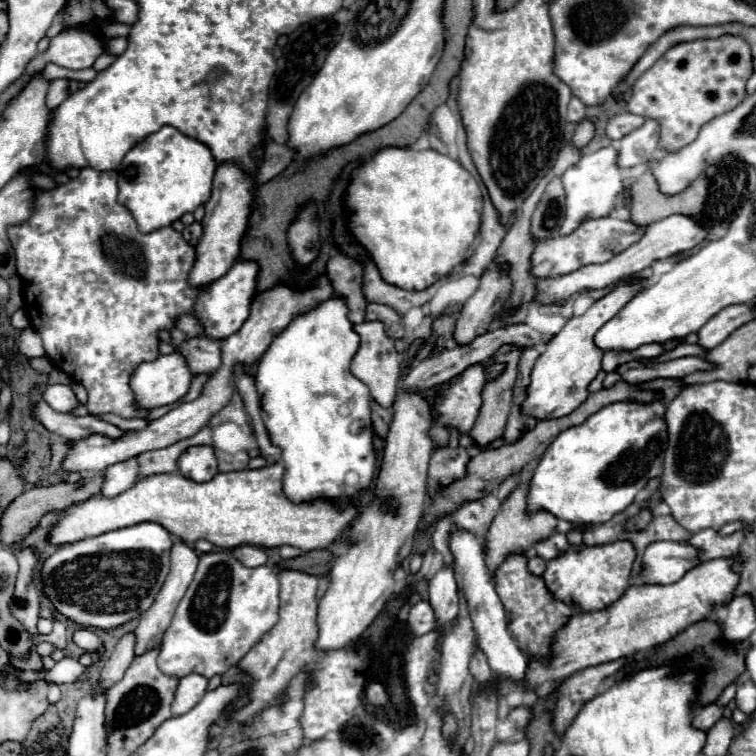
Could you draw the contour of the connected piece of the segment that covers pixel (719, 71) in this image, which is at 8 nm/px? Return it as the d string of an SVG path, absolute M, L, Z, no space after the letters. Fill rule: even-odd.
M719 37L719 39L705 39L705 41L691 41L681 43L669 49L651 69L647 69L633 85L633 95L627 103L627 111L657 119L661 125L661 151L677 151L697 139L699 129L709 123L711 119L729 113L735 109L745 97L745 83L753 75L753 55L749 45L741 41L741 37Z

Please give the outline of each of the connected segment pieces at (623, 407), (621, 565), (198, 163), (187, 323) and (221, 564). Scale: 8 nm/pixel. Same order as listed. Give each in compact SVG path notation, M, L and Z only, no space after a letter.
M655 397L649 403L641 401L621 401L607 405L605 409L597 411L593 417L583 421L581 425L575 425L555 437L555 441L549 445L545 455L541 457L533 479L531 489L527 497L527 509L539 511L545 509L553 513L559 519L567 519L577 525L597 525L609 521L615 513L625 511L637 493L651 481L653 477L663 473L663 455L661 447L669 439L667 423L663 419L665 415L665 401Z
M615 541L609 545L595 545L595 547L581 545L579 549L571 547L567 553L547 561L543 579L553 597L557 597L557 601L563 603L573 601L585 613L605 611L627 591L631 583L633 563L635 563L635 547L631 541Z
M165 125L157 133L145 137L145 141L137 143L123 157L117 167L119 201L133 213L139 229L143 233L151 233L181 219L183 213L195 211L199 205L207 203L211 197L215 169L217 161L207 145L183 135L171 125Z
M183 315L183 317L179 317L177 327L179 327L181 331L185 331L189 337L199 337L199 335L203 335L203 325L201 325L201 321L199 321L195 315Z
M209 551L199 559L197 573L177 605L177 611L171 619L169 629L165 631L161 653L157 659L159 669L165 675L185 677L191 673L201 673L205 677L223 675L229 667L237 665L243 655L277 623L279 613L279 579L273 569L267 565L261 567L245 567L241 565L229 551Z

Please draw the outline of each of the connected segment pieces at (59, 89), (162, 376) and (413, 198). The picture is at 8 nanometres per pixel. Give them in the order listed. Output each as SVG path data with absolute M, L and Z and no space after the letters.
M55 79L49 83L47 89L47 109L55 113L55 109L69 97L69 81L67 79Z
M175 351L171 355L159 355L153 363L141 363L131 377L131 387L137 401L153 409L185 397L191 381L193 373L189 371L187 359Z
M385 147L381 151L377 151L377 155L371 157L371 161L367 161L363 167L359 167L353 173L353 181L347 189L347 205L353 211L351 219L349 219L349 229L355 235L355 239L371 253L381 277L385 277L385 281L389 281L391 285L397 285L401 289L427 289L431 287L435 281L451 275L457 267L465 265L465 253L471 247L477 231L479 231L479 223L481 223L481 209L483 209L483 197L481 197L481 189L477 185L477 181L473 179L473 175L457 161L453 161L447 155L441 155L433 149L425 149L425 151L415 151L415 149L397 149L397 147Z

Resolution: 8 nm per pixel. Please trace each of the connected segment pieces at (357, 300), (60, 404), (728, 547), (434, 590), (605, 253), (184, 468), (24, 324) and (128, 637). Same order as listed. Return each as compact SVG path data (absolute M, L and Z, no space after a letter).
M339 251L327 261L327 275L333 281L335 295L347 299L349 319L353 323L363 323L367 307L363 295L363 265Z
M47 385L47 389L43 391L43 399L59 413L71 413L81 405L67 385Z
M745 525L743 533L733 533L727 537L719 537L717 531L705 529L701 533L693 535L693 541L689 541L693 547L701 549L701 557L703 559L717 559L717 557L727 557L729 553L735 553L739 549L739 545L743 543L745 535L751 533L753 527Z
M451 565L441 567L429 581L429 603L435 609L437 629L443 629L445 623L451 623L459 615L459 595Z
M615 217L583 221L567 237L553 237L553 239L545 239L545 241L537 243L537 253L533 253L533 275L539 279L541 277L557 277L557 275L577 271L591 263L605 263L605 261L613 259L617 253L635 245L645 235L645 229L647 227L635 225L631 221L621 221Z
M189 447L179 457L179 471L199 483L211 481L219 473L213 447Z
M23 309L17 310L11 316L11 324L15 329L25 329L31 325L31 321L29 321L29 317Z
M129 631L125 633L115 651L111 653L111 657L107 659L103 671L101 671L101 677L99 677L99 691L107 691L111 685L115 685L123 675L125 675L125 669L131 665L133 661L133 655L135 655L135 633Z

